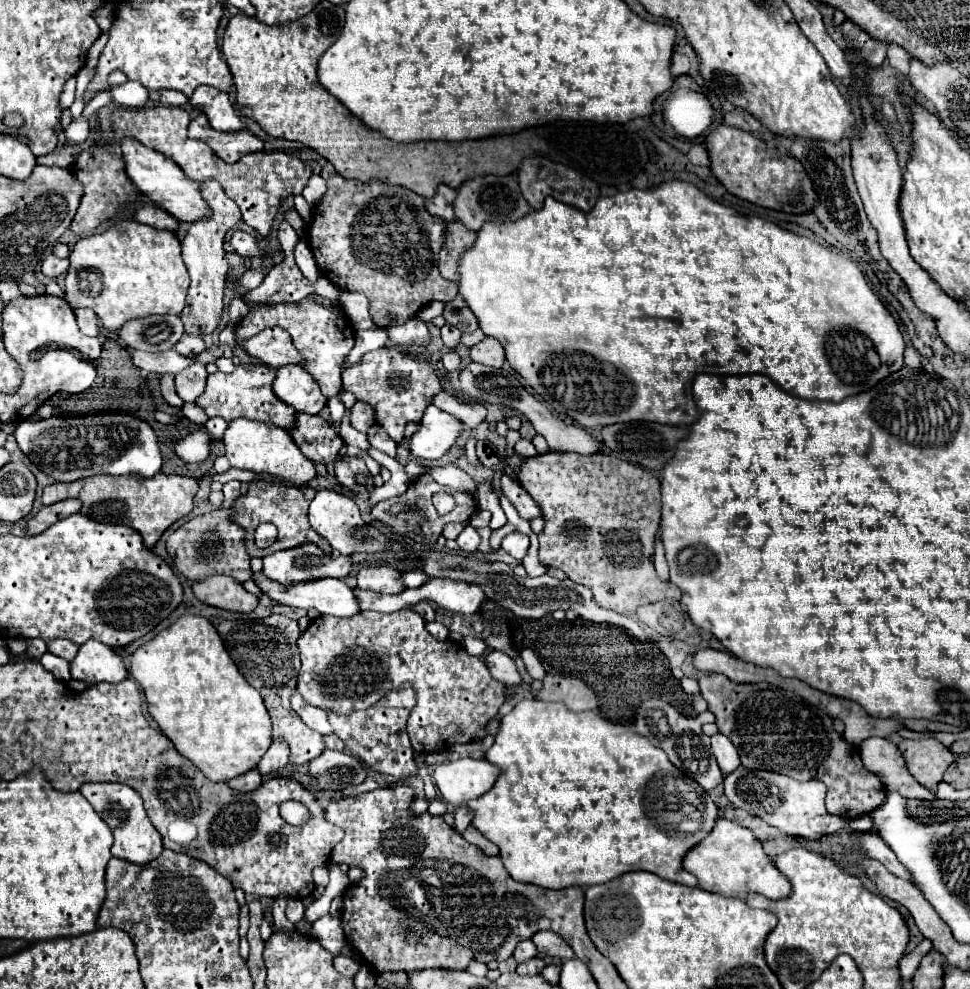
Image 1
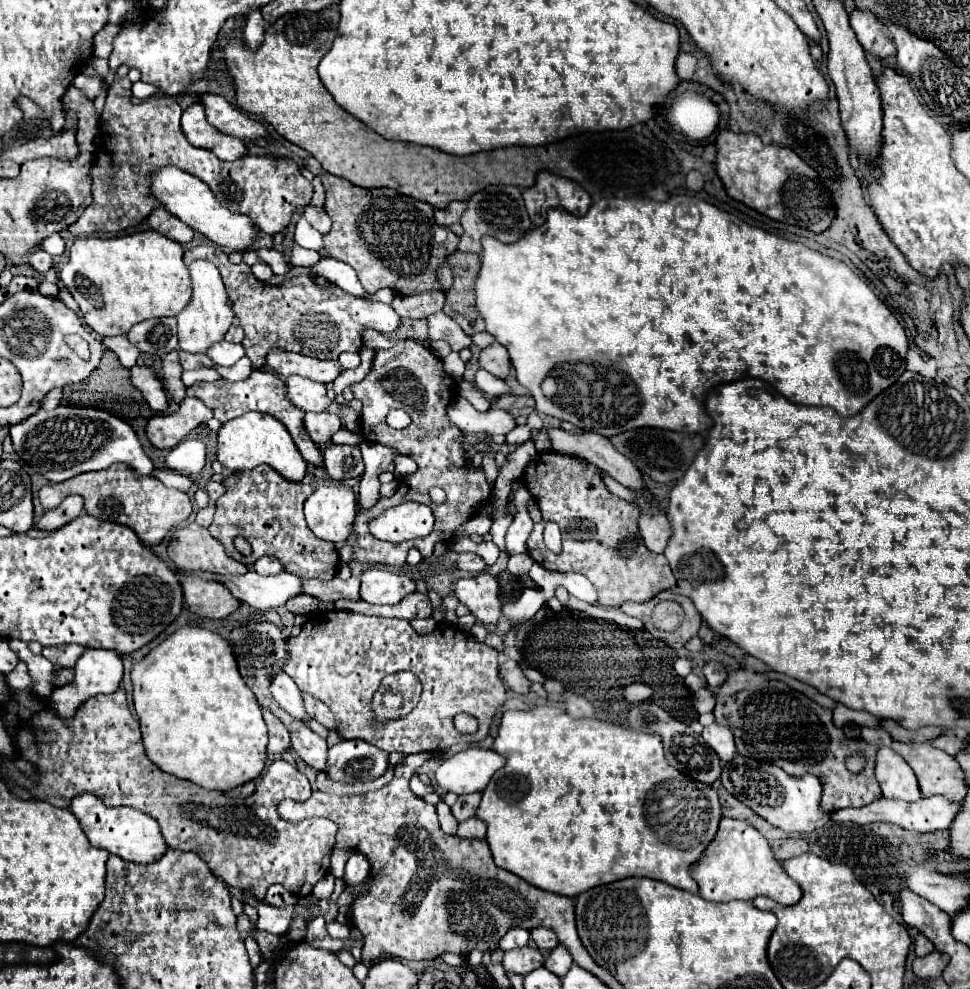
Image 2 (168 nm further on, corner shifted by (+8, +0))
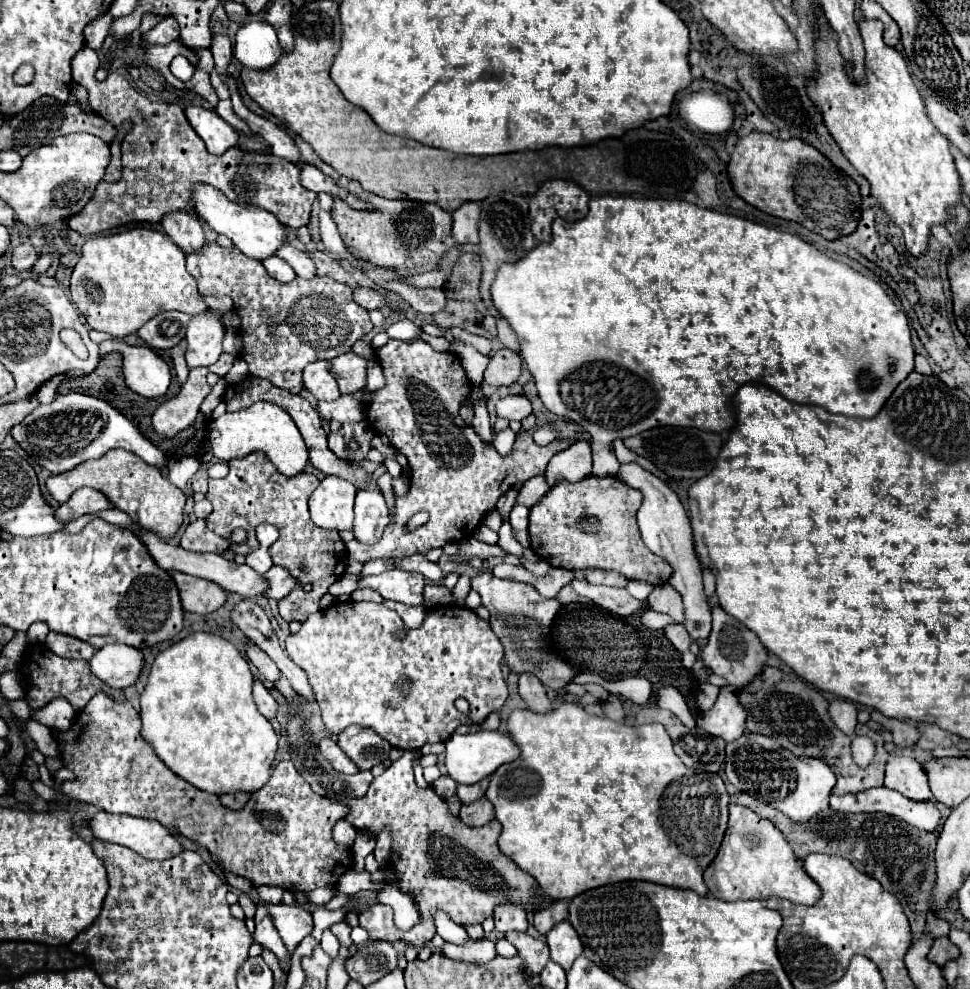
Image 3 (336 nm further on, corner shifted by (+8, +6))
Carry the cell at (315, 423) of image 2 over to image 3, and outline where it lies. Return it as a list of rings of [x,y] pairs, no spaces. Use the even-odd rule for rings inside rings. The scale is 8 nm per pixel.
[[[341,395],[335,401],[319,401],[319,415],[327,421],[361,421],[365,417],[365,407],[353,395]]]

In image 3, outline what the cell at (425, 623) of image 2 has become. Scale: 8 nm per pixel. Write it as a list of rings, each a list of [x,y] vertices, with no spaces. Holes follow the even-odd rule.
[[[383,601],[385,607],[393,609],[399,613],[399,617],[403,619],[405,627],[413,629],[413,627],[419,627],[425,619],[425,607],[409,607],[409,605],[401,605],[401,603],[393,603],[393,601]]]

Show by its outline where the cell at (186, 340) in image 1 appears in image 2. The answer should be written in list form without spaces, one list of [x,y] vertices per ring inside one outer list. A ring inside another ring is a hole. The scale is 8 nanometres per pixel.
[[[177,349],[177,355],[179,355],[179,361],[181,361],[181,367],[183,369],[197,369],[197,367],[215,367],[215,363],[203,355],[203,353],[185,353],[181,349]]]

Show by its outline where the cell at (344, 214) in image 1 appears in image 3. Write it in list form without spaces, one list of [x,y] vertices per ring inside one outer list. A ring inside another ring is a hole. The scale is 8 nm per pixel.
[[[297,137],[295,141],[301,147],[301,155],[305,161],[313,163],[315,167],[321,167],[321,171],[325,175],[333,177],[341,187],[345,187],[347,191],[351,191],[359,199],[377,207],[377,211],[355,211],[355,209],[349,209],[341,199],[335,199],[333,219],[339,227],[339,233],[353,247],[353,251],[359,253],[361,257],[367,257],[375,265],[395,269],[397,273],[409,277],[409,275],[419,275],[419,273],[437,269],[437,263],[443,259],[445,251],[449,251],[457,245],[453,241],[453,235],[451,235],[451,223],[453,223],[451,213],[443,211],[441,207],[437,207],[433,203],[377,197],[375,193],[365,191],[357,181],[351,181],[351,179],[339,175],[333,167],[323,163],[315,155],[313,147],[307,141],[303,141],[301,137]]]

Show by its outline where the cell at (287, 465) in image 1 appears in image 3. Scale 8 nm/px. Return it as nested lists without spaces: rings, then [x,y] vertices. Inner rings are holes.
[[[267,401],[253,403],[251,407],[237,413],[227,411],[219,419],[215,419],[209,427],[209,445],[213,449],[213,455],[221,461],[231,461],[245,457],[253,451],[263,451],[273,461],[273,465],[287,477],[299,475],[309,461],[305,441],[291,415],[285,413],[285,409],[281,409],[279,405]]]

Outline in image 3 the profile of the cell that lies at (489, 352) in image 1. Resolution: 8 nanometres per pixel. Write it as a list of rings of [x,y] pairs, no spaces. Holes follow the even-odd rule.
[[[509,349],[497,351],[485,369],[485,381],[495,387],[509,387],[519,379],[519,375],[521,375],[521,357]]]

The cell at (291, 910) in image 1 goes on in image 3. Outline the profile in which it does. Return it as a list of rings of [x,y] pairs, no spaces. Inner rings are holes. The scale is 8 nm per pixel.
[[[257,905],[253,939],[255,939],[255,943],[271,949],[277,955],[277,959],[281,963],[281,969],[289,971],[289,953],[287,953],[287,949],[285,949],[285,945],[283,945],[283,941],[281,941],[281,937],[277,933],[277,929],[275,929],[275,925],[273,925],[267,909],[265,909],[265,905]]]

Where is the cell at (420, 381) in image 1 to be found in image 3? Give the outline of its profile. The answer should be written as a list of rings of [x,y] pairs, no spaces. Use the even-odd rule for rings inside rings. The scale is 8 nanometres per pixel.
[[[389,339],[389,343],[379,349],[377,361],[383,367],[387,385],[375,391],[373,401],[367,405],[367,421],[375,433],[387,435],[391,445],[407,457],[411,489],[407,497],[395,499],[393,523],[385,529],[381,543],[367,547],[353,539],[347,543],[349,559],[365,563],[381,557],[397,559],[415,553],[425,555],[435,547],[443,547],[447,541],[469,539],[479,527],[483,513],[493,511],[499,497],[505,495],[515,481],[543,475],[555,453],[585,437],[585,433],[577,433],[539,447],[531,433],[519,431],[513,451],[507,457],[501,457],[495,447],[487,445],[459,415],[461,405],[471,393],[471,381],[467,379],[457,355],[447,351],[439,353],[423,339]],[[417,511],[427,511],[431,515],[429,523],[415,531],[405,531],[403,527],[407,519]]]

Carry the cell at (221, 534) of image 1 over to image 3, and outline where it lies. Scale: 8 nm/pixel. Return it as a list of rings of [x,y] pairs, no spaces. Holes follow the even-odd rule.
[[[203,519],[193,521],[181,537],[181,547],[189,551],[199,551],[199,553],[219,553],[219,551],[225,551],[229,545],[231,541],[215,535]]]

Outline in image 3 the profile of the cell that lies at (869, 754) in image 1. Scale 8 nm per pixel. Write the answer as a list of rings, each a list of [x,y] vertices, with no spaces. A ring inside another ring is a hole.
[[[891,755],[885,769],[885,787],[899,791],[913,801],[933,801],[923,765],[907,755]]]

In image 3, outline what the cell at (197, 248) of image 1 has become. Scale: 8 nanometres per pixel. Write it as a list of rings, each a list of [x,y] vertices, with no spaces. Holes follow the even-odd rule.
[[[209,309],[203,315],[195,315],[187,327],[187,365],[193,367],[209,367],[223,353],[223,325],[217,319],[219,311]]]

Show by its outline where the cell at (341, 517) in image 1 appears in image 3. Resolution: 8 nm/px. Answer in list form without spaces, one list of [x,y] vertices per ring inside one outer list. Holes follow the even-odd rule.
[[[325,477],[309,497],[311,519],[325,529],[351,529],[357,487],[341,477]]]

